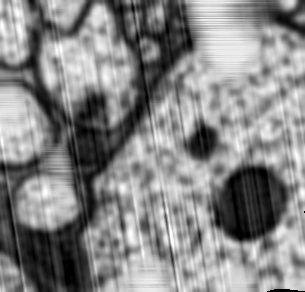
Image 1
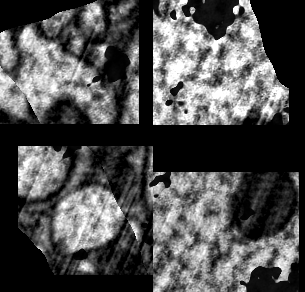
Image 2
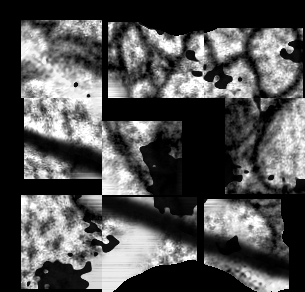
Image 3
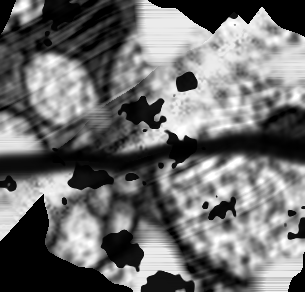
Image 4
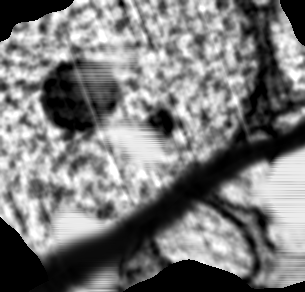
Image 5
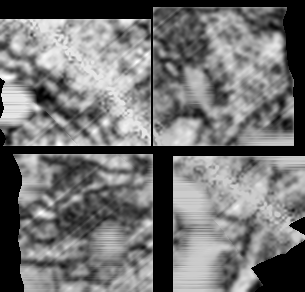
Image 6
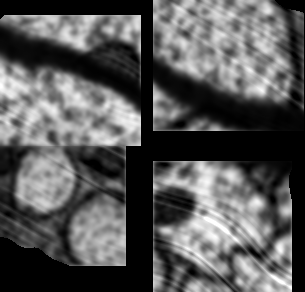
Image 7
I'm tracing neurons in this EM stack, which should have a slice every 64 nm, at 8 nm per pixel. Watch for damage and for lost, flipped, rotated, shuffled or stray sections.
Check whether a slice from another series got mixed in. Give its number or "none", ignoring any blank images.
6

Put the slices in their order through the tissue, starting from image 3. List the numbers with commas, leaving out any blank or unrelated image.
3, 2, 4, 7, 5, 1

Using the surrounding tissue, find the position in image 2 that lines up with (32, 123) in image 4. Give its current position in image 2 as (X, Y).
(61, 187)

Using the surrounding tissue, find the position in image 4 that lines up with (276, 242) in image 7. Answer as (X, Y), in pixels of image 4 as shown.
(55, 214)

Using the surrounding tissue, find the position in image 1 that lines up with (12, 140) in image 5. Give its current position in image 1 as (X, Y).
(224, 281)

